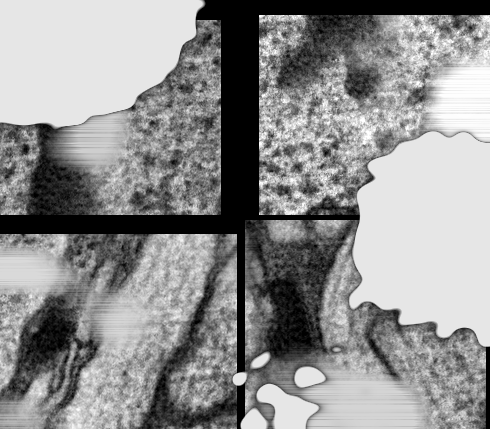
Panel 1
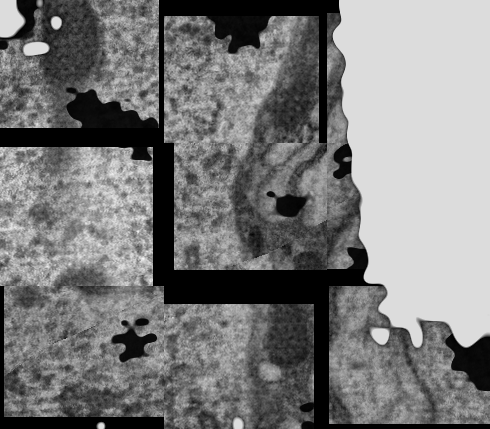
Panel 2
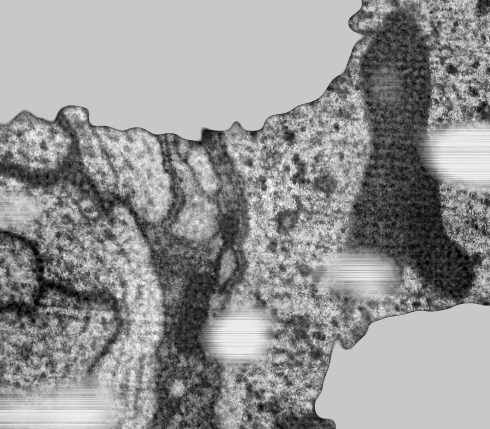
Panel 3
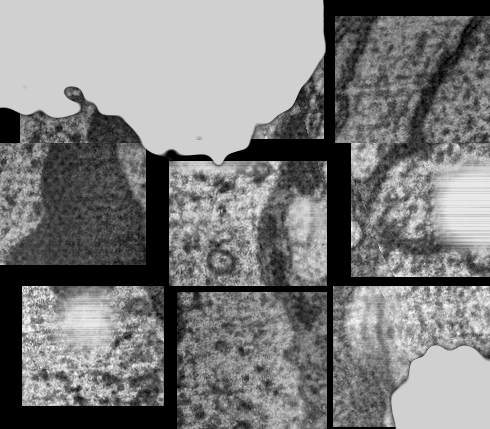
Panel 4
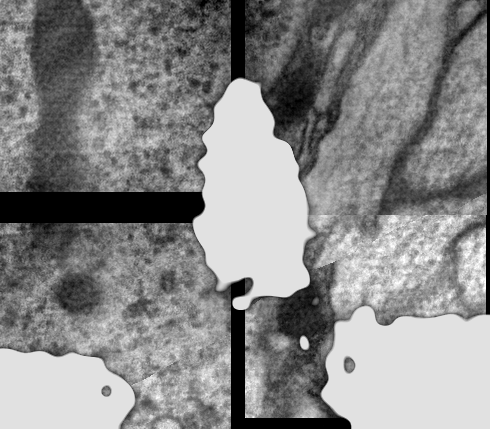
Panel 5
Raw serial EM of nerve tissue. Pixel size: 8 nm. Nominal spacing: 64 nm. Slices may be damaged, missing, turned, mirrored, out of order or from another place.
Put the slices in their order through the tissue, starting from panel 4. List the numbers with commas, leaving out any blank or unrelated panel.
4, 3, 1, 5, 2

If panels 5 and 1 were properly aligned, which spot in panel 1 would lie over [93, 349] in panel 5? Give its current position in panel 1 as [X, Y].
[378, 135]

